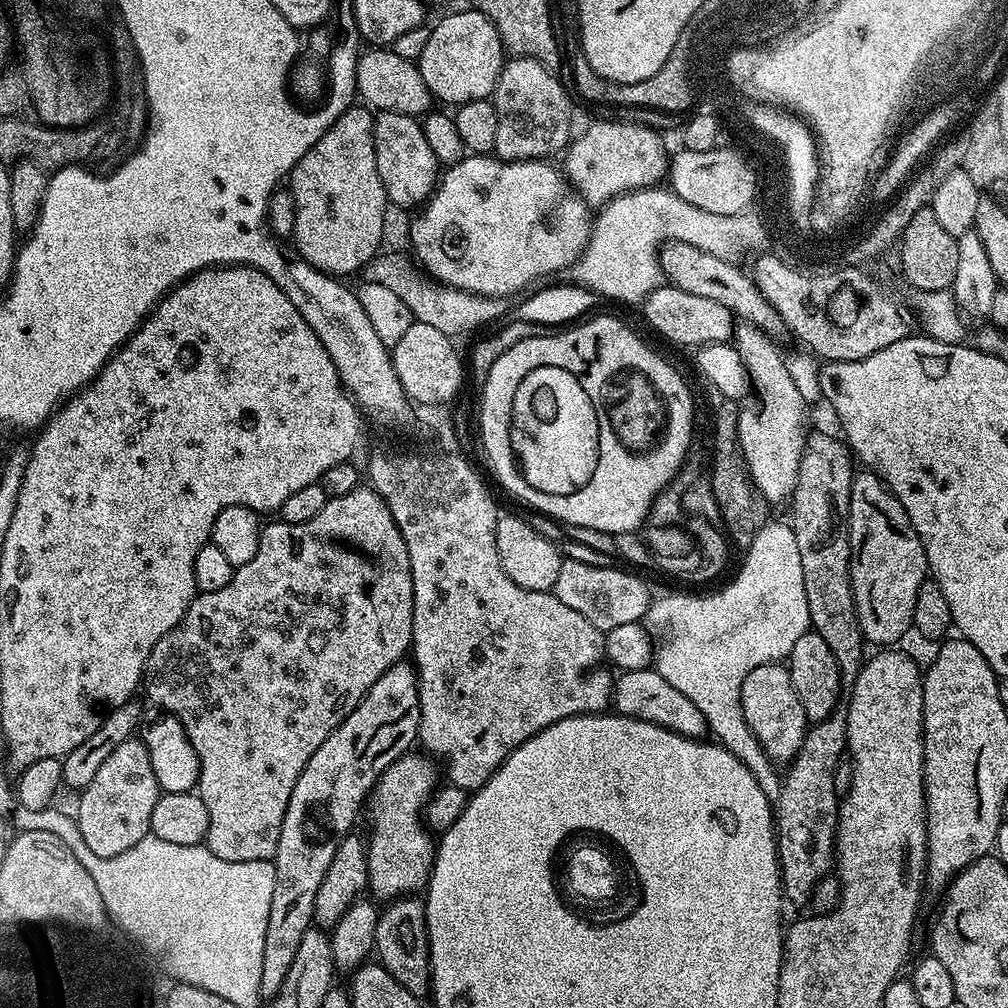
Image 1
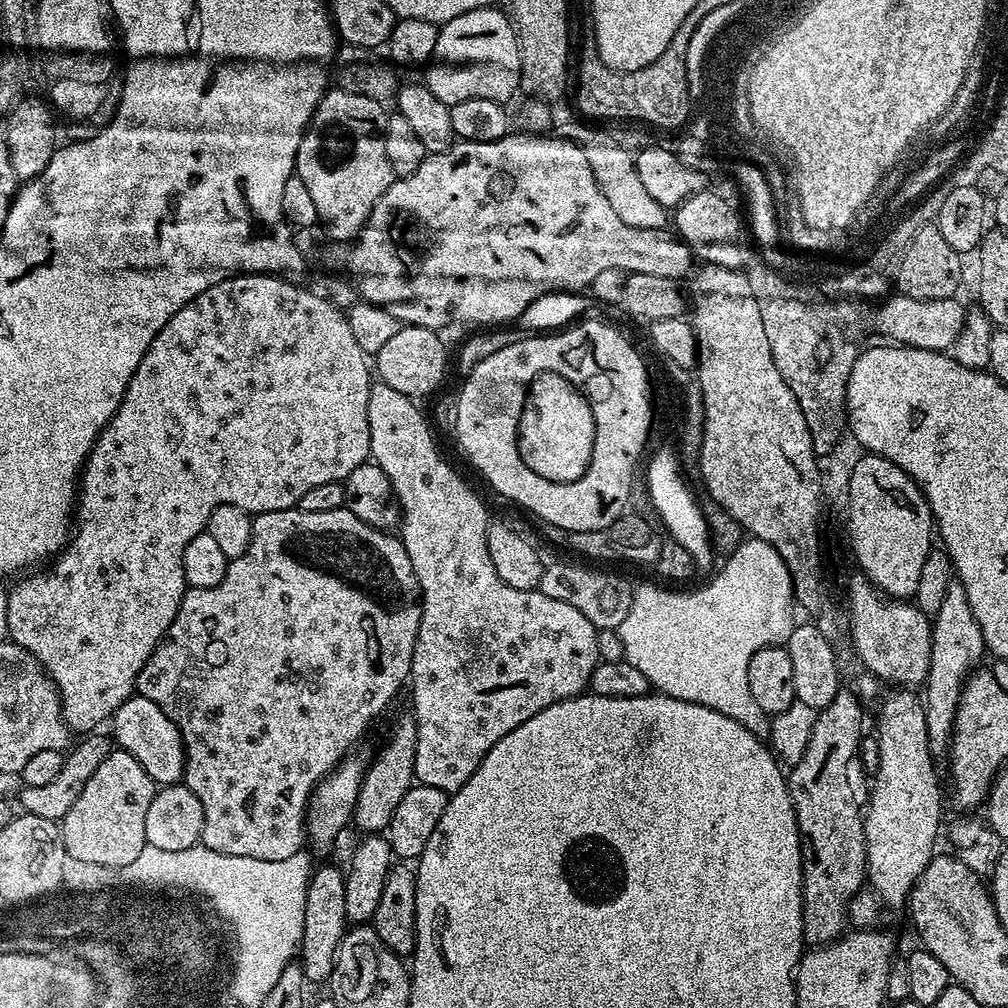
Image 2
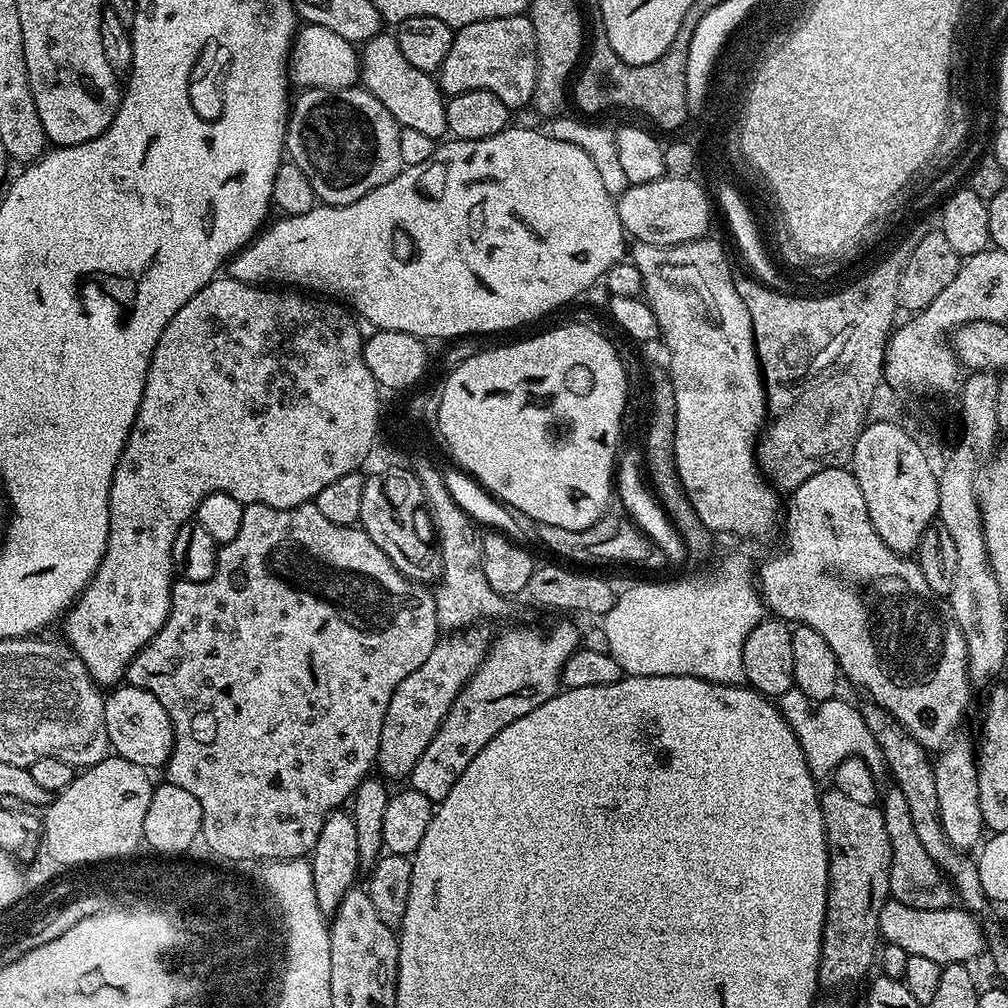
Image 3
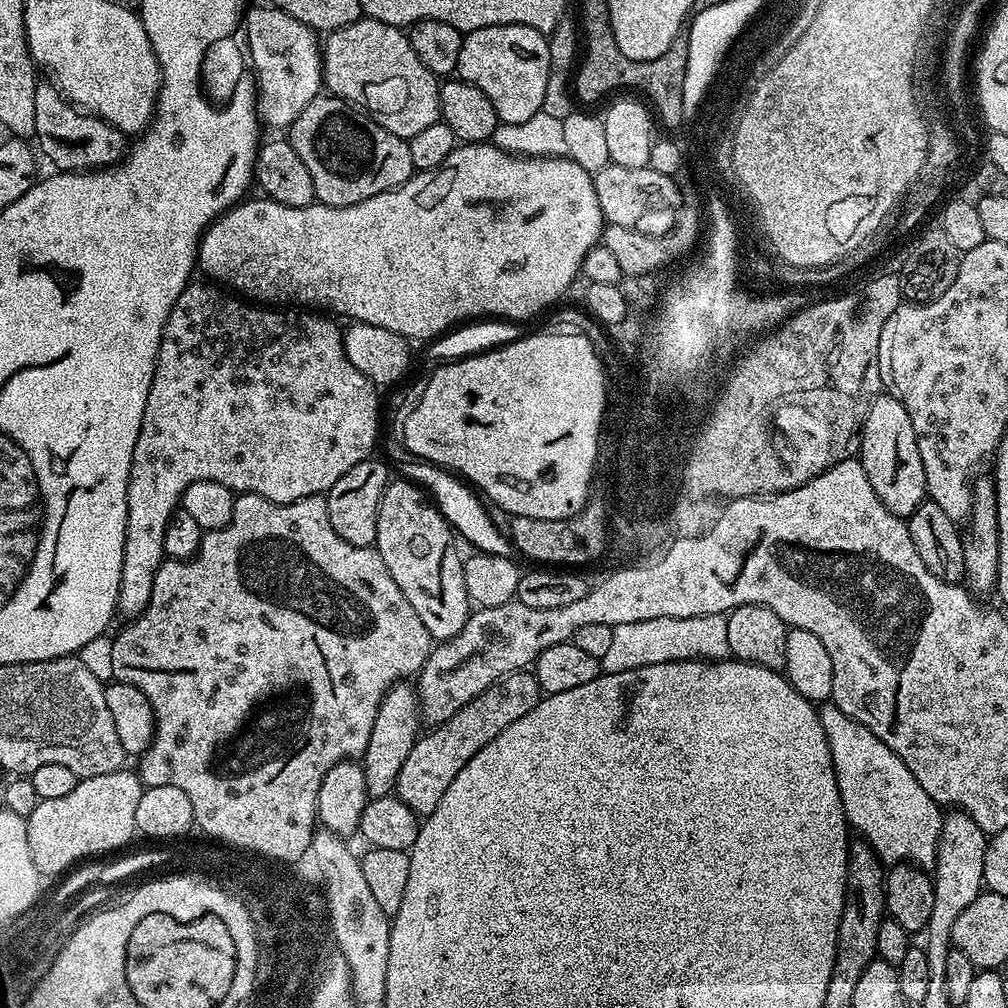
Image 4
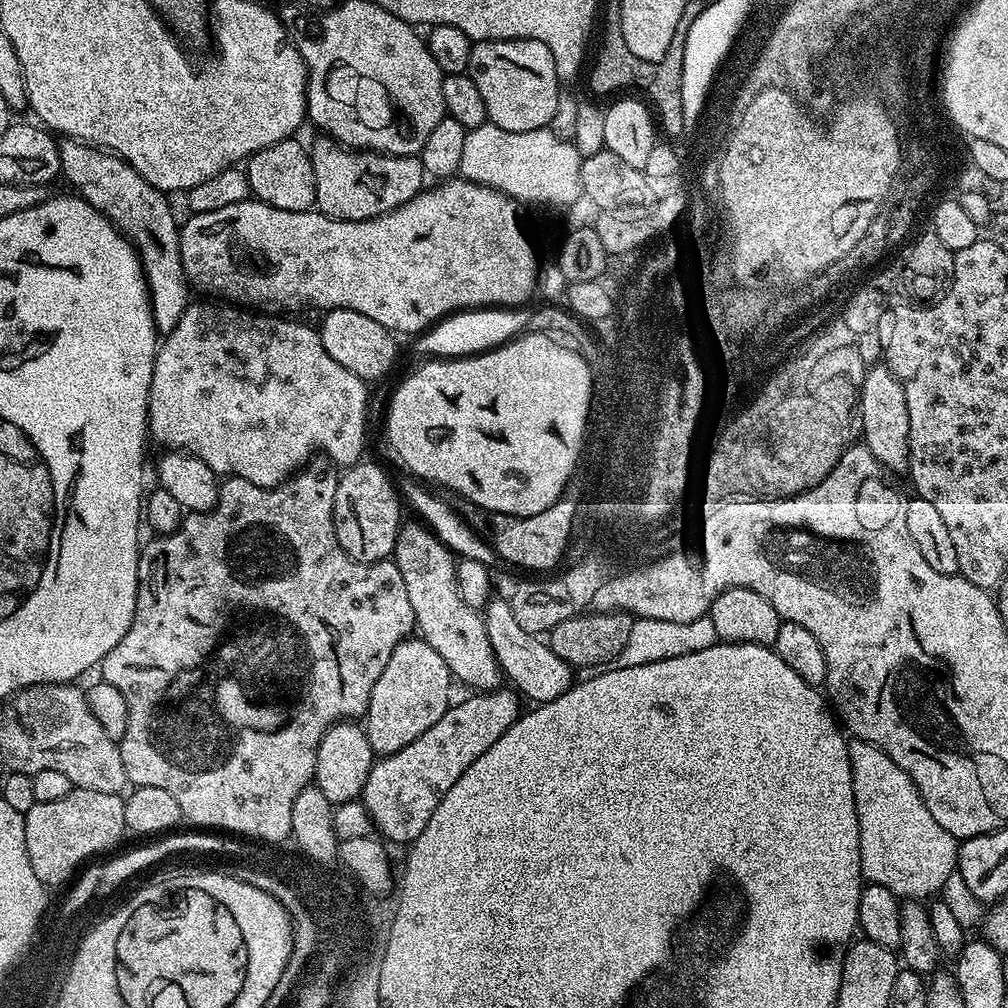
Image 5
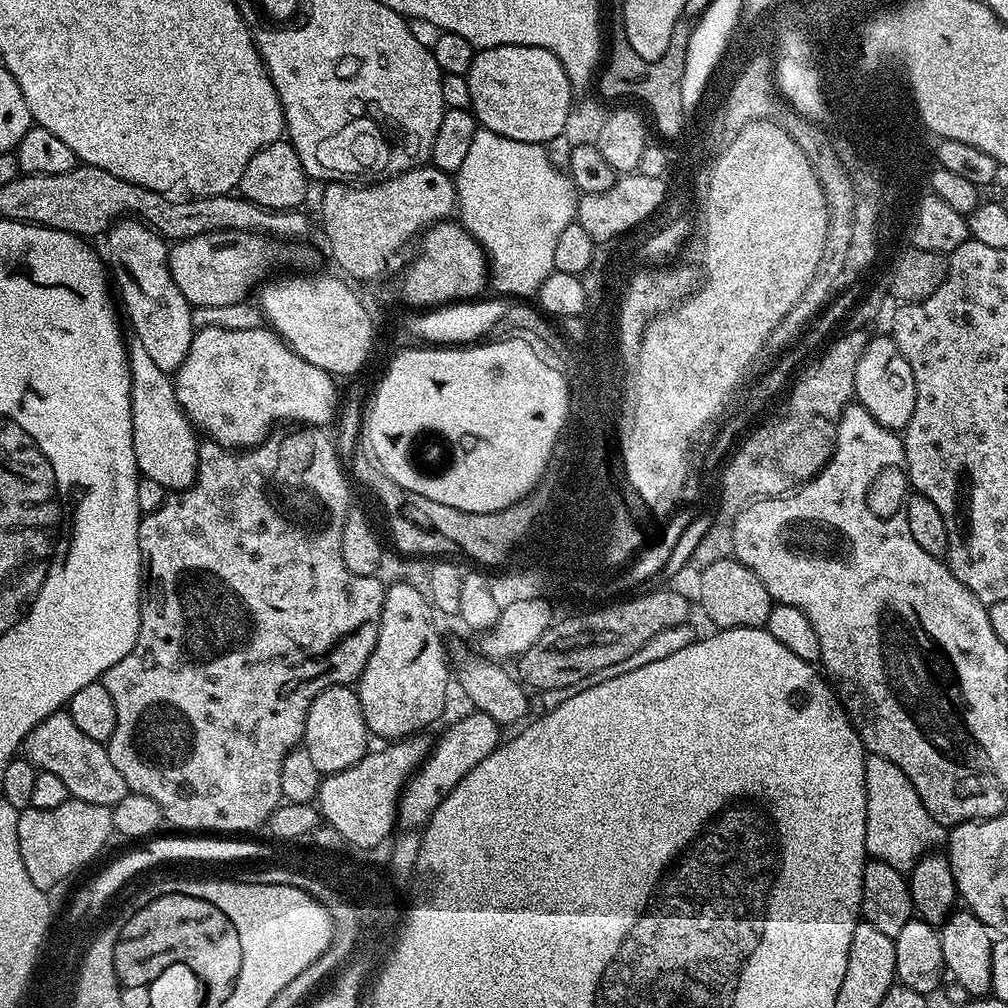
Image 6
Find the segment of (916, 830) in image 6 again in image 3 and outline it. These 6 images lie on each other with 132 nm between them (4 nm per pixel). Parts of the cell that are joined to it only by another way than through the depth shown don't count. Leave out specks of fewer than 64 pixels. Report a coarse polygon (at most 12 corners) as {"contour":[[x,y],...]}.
{"contour":[[794,686],[776,702],[812,775],[885,767],[861,709]]}

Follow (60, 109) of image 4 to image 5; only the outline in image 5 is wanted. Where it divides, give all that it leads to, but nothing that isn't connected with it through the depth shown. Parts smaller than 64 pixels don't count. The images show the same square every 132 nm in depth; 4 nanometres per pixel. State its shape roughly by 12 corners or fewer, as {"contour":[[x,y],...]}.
{"contour":[[71,138],[63,179],[132,243],[157,333],[188,309],[169,197]]}

